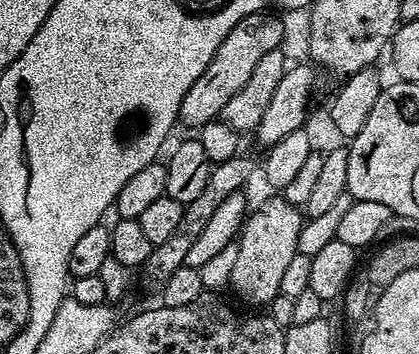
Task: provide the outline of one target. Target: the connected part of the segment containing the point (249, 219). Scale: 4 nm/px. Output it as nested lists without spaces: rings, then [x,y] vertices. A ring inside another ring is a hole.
[[[274,196],[278,198],[266,198],[258,207],[251,209],[245,216],[241,231],[236,238],[238,251],[236,261],[232,267],[229,289],[235,290],[246,302],[251,302],[251,307],[262,308],[271,302],[277,294],[280,294],[280,279],[284,276],[288,263],[292,256],[298,252],[298,241],[300,240],[300,228],[304,221],[304,214],[299,207],[294,206],[284,196]]]

